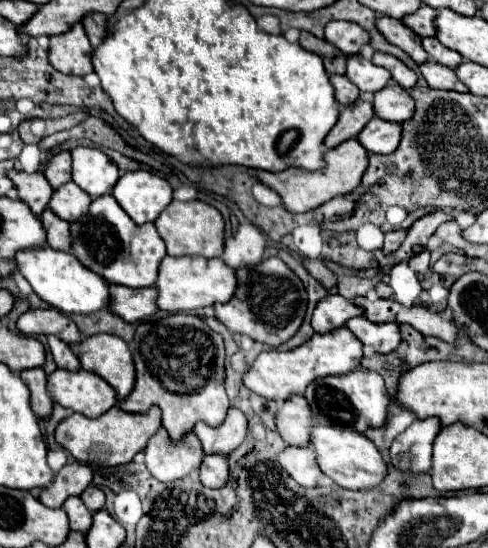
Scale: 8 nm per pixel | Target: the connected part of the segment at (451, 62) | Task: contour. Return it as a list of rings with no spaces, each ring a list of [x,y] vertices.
[[[423,38],[421,44],[423,44],[425,52],[429,54],[429,58],[435,60],[435,62],[439,62],[439,64],[443,64],[443,66],[455,68],[455,66],[459,66],[459,62],[463,60],[459,52],[445,48],[437,38]]]

